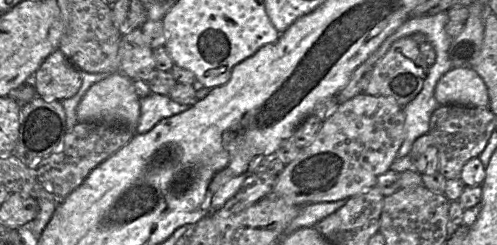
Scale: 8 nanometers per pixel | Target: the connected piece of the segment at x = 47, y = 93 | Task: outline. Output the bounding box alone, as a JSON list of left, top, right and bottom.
[30,50,81,101]

